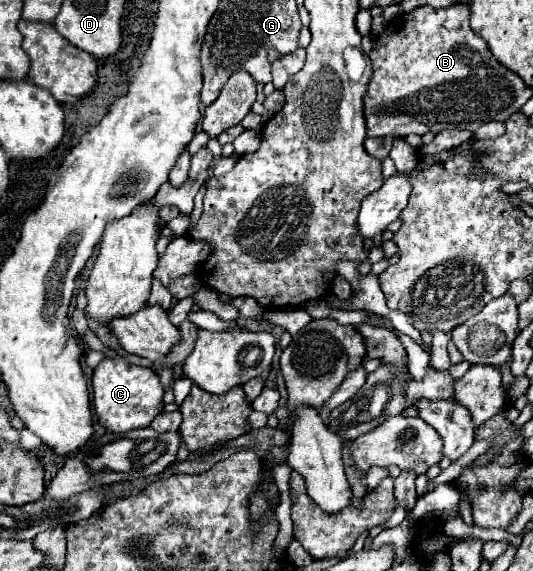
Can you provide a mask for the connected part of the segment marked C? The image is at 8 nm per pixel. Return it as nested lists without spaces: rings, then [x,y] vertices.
[[[122,357],[104,359],[92,377],[94,387],[94,411],[98,415],[98,423],[112,433],[122,433],[130,429],[148,427],[154,417],[164,411],[164,389],[160,385],[158,375],[148,367],[130,365]]]

